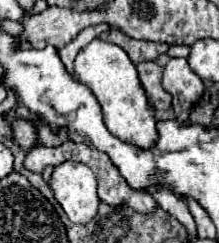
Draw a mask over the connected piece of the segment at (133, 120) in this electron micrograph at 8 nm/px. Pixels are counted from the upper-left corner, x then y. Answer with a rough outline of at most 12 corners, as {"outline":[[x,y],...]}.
{"outline":[[94,39],[74,77],[120,141],[150,149],[156,115],[126,51]]}

